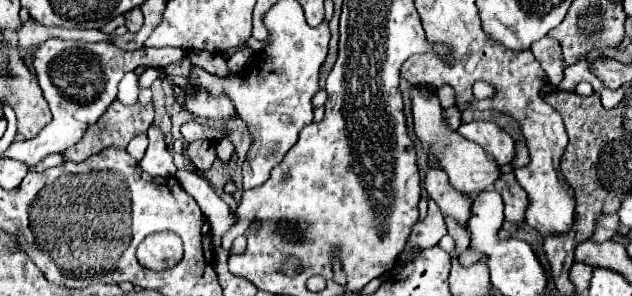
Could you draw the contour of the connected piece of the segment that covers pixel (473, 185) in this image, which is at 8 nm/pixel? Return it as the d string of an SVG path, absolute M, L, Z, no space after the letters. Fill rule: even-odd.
M414 87L412 89L412 115L414 115L414 131L420 137L424 151L428 153L428 149L432 147L440 159L442 169L448 173L450 183L462 191L462 193L470 193L470 195L478 195L480 189L488 189L492 187L492 183L498 179L500 171L498 165L484 153L484 149L472 141L466 141L464 137L460 137L456 131L448 129L442 121L442 107L438 103L436 93Z

